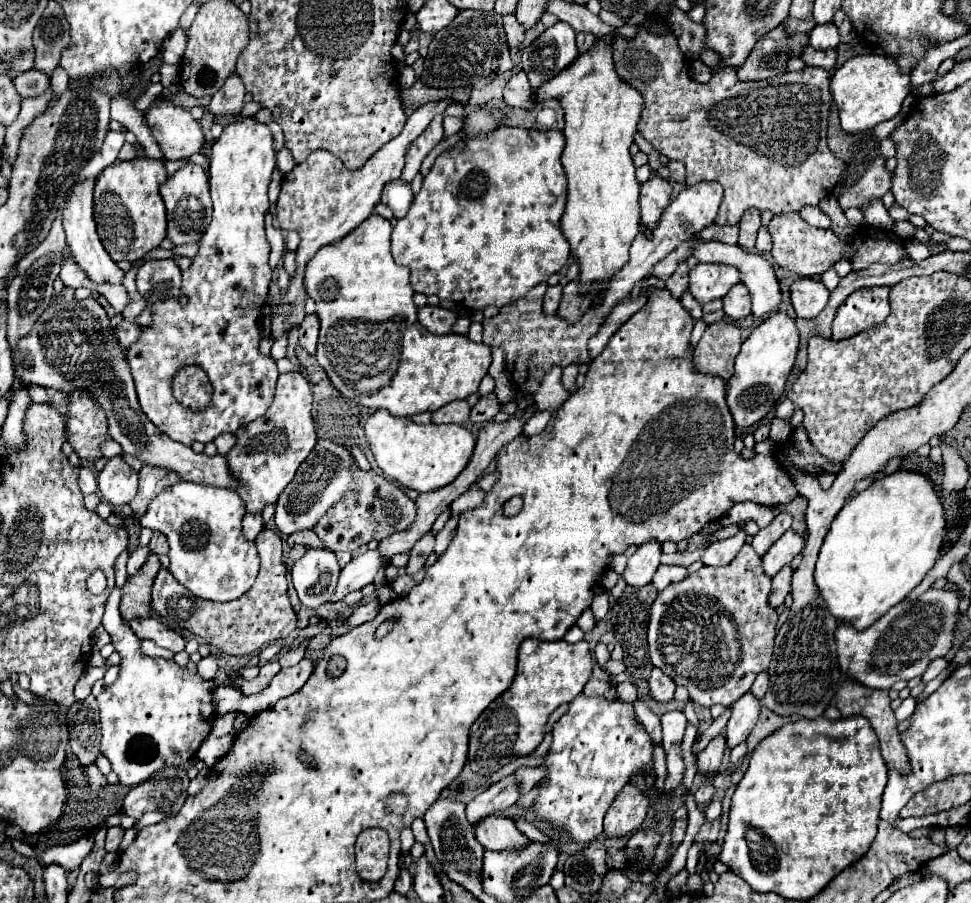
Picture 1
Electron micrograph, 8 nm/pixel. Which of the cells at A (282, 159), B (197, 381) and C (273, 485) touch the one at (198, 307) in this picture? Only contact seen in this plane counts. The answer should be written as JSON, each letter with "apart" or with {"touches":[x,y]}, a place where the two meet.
{"A":{"touches":[275,159]},"B":{"touches":[207,379]},"C":{"touches":[266,411]}}

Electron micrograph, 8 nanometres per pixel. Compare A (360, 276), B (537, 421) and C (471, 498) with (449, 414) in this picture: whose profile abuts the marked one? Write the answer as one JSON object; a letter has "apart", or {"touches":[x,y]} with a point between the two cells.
{"A":{"touches":[448,403]},"B":"apart","C":"apart"}

